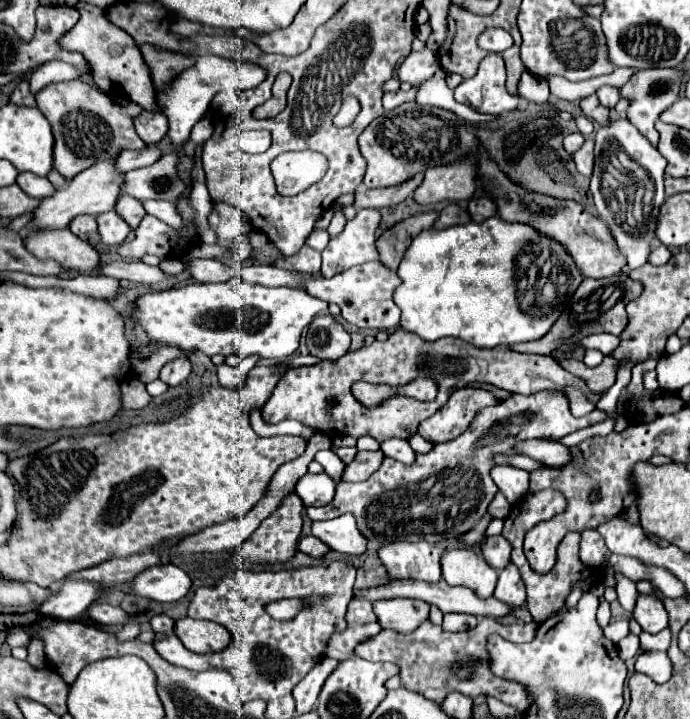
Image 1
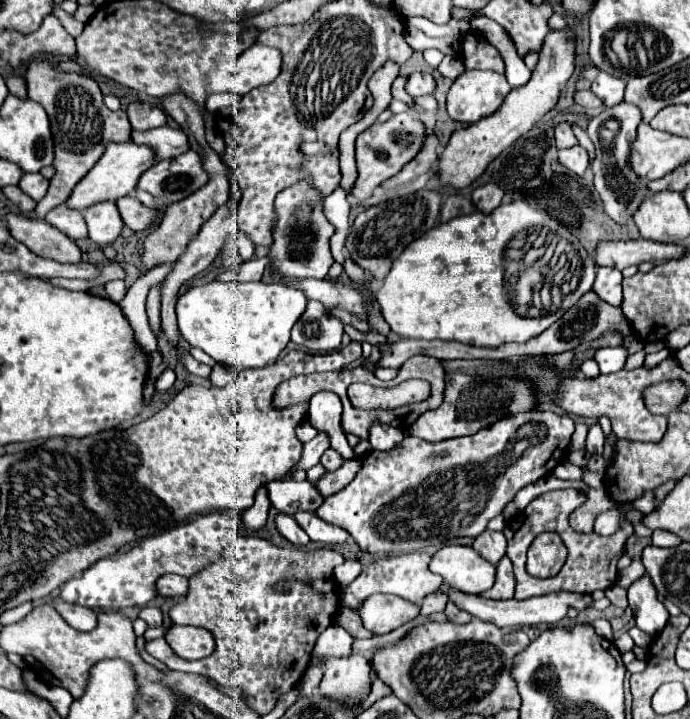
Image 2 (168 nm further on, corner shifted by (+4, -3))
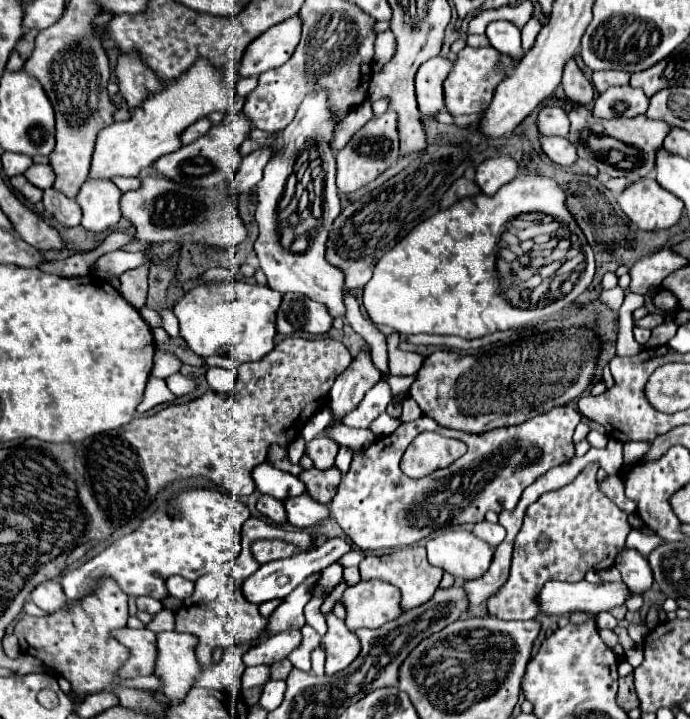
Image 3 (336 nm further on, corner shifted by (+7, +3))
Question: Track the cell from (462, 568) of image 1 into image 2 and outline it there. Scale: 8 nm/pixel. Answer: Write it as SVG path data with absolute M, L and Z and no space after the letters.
M448 544L442 546L430 562L430 570L444 578L454 590L482 594L494 584L496 566L486 562L474 548Z

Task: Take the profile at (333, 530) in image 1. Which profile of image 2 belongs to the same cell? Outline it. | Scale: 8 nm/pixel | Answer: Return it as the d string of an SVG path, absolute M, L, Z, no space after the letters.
M296 512L294 518L302 526L302 530L310 536L310 540L314 540L314 542L320 542L320 544L346 544L352 538L348 534L348 530L344 530L342 526L322 522L312 512Z

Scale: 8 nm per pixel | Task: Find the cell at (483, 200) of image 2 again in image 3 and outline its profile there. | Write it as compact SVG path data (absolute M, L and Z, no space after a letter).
M497 156L477 166L475 182L479 184L481 192L493 196L505 182L513 180L515 174L517 174L517 162L511 156Z

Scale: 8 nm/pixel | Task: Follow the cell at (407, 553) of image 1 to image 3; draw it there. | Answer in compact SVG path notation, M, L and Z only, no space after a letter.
M411 546L411 548L395 550L395 552L385 554L385 556L367 554L367 558L359 564L359 570L361 570L361 580L377 578L377 580L383 580L383 582L397 586L401 590L401 610L403 612L413 610L421 604L425 604L427 600L431 600L431 596L439 588L439 582L441 582L441 576L443 576L441 568L435 568L427 562L423 546Z

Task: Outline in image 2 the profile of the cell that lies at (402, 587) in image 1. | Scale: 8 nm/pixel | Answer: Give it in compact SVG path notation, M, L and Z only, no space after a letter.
M442 586L442 592L448 596L450 602L454 602L460 610L468 612L470 616L476 616L484 622L490 622L494 626L506 628L506 626L528 626L528 624L552 624L558 622L566 616L568 608L576 608L576 610L584 610L592 604L592 596L588 594L570 594L570 592L558 592L558 594L548 594L548 596L534 596L534 598L526 598L526 600L490 600L484 596L474 596L474 594L466 594L466 592L458 592L452 590L448 586Z

